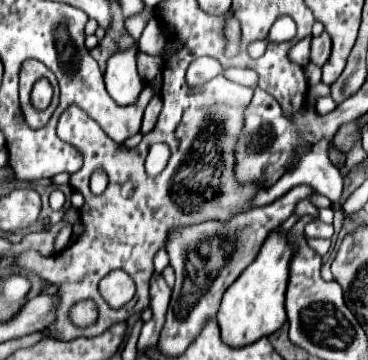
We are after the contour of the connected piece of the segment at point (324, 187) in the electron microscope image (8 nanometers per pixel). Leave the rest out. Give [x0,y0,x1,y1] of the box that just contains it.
[253,138,343,206]

